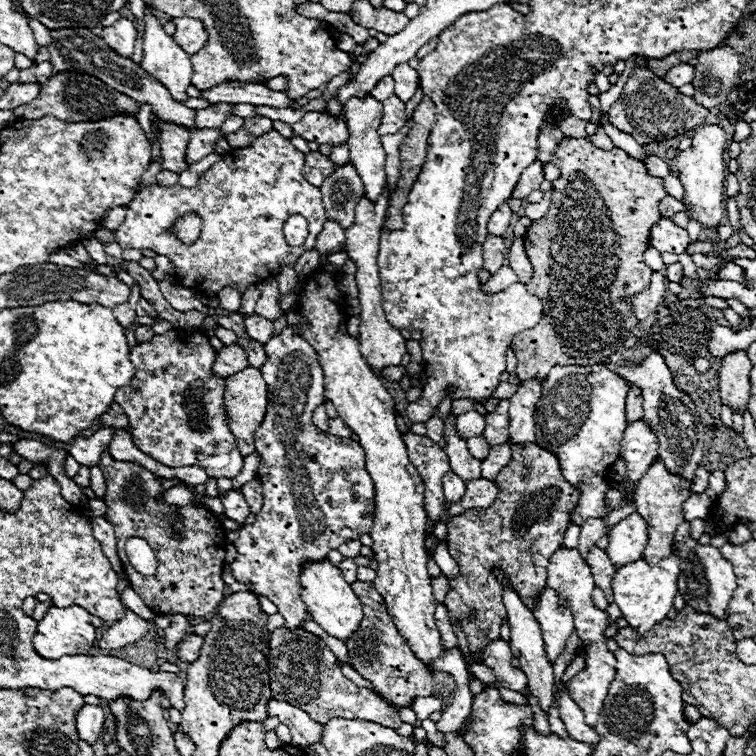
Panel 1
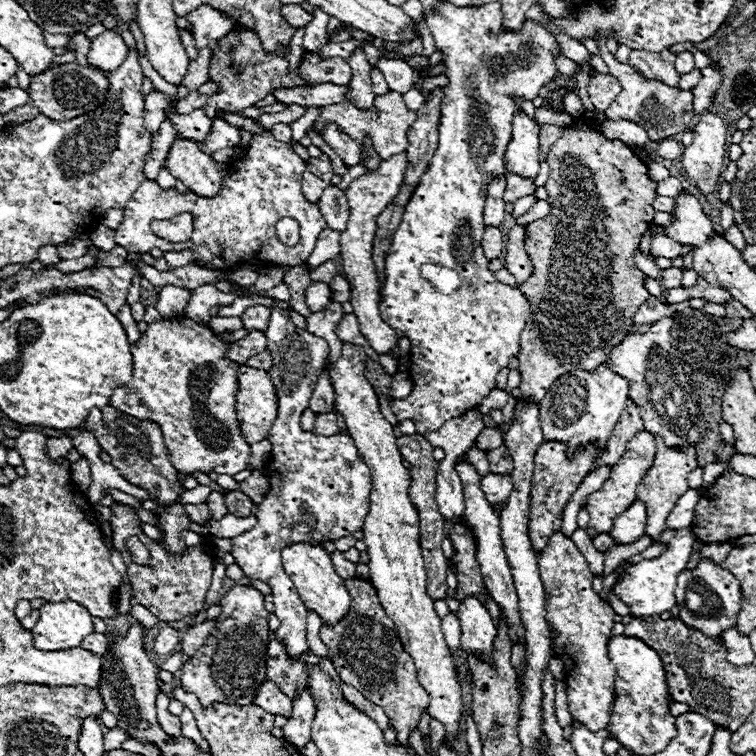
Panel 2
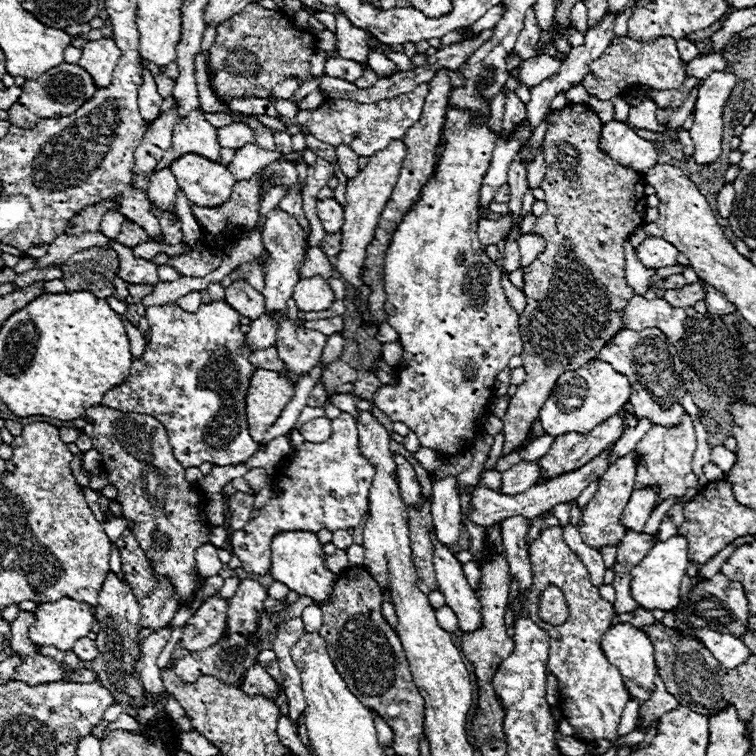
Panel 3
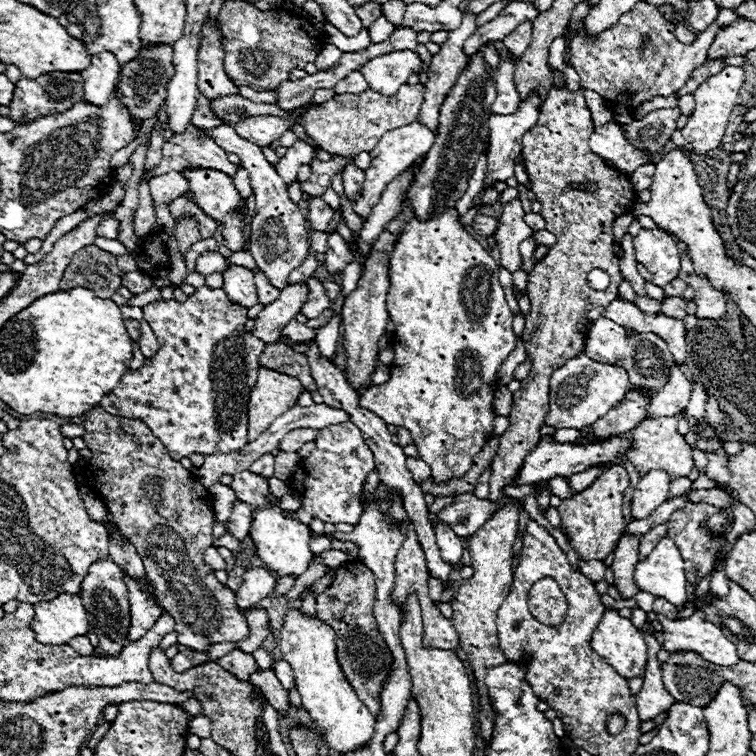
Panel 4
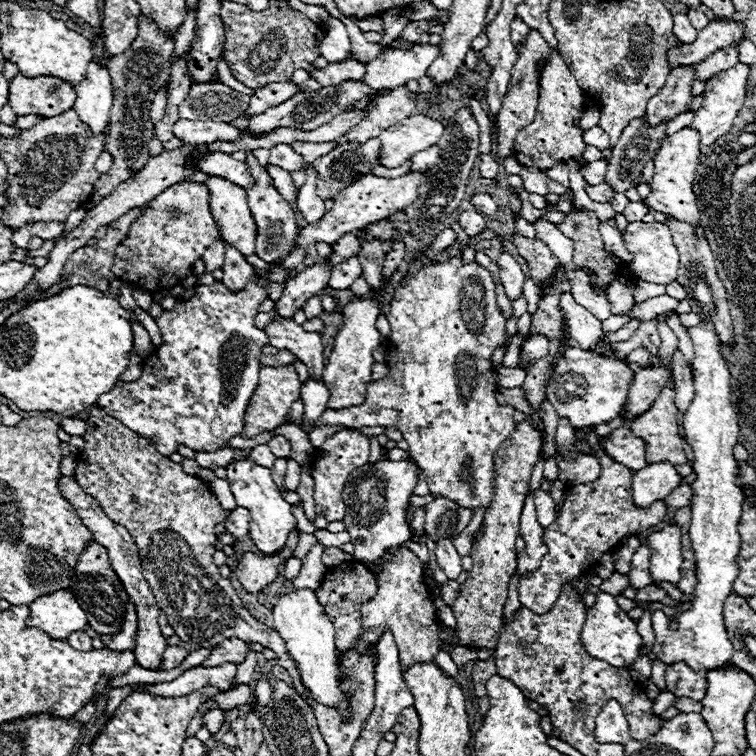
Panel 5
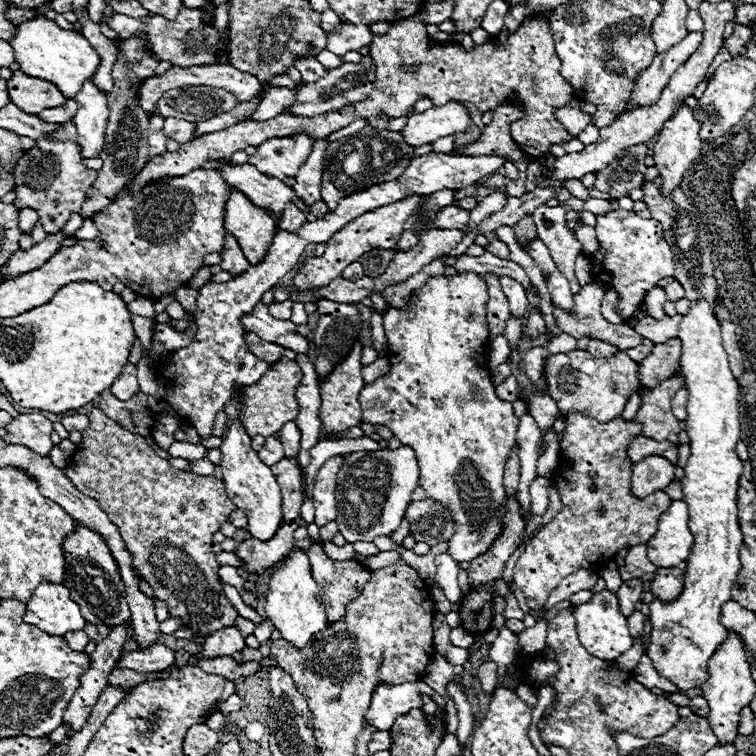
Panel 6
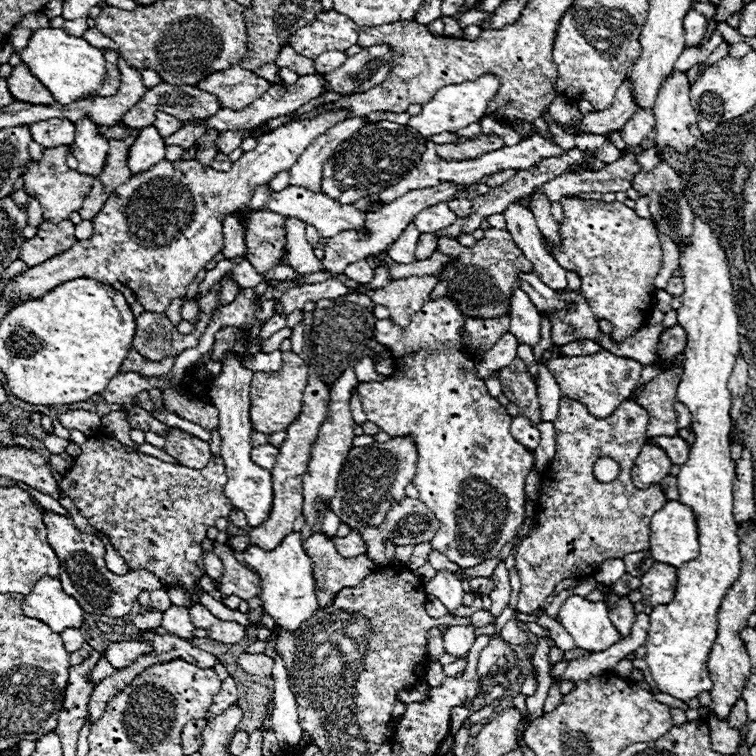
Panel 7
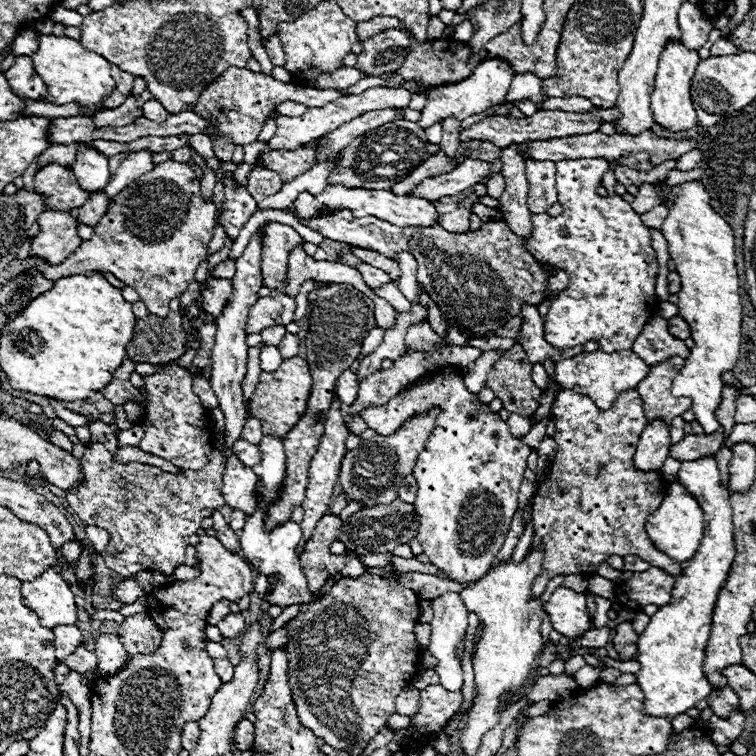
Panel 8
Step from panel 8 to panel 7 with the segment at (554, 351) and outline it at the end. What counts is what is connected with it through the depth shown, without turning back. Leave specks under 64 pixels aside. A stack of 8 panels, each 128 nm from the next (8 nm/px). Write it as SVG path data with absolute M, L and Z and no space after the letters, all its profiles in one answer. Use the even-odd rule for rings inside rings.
M514 290L512 302L510 302L510 332L516 334L516 340L520 344L536 346L540 336L540 312L528 298L524 290ZM592 340L574 341L561 346L560 356L570 357L580 356L580 354L594 354L598 350L600 350L600 346L596 342L592 342Z

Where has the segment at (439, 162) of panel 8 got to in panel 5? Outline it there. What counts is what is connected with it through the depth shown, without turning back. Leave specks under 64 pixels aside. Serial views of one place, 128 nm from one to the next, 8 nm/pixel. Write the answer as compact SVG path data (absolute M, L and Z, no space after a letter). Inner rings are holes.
M530 30L524 46L520 48L520 56L518 62L512 68L512 78L508 84L508 94L504 96L502 108L496 114L496 128L494 128L494 156L496 158L506 158L506 156L514 156L514 136L518 130L522 130L524 126L528 126L534 120L536 114L536 104L538 104L538 62L542 58L548 56L548 42L536 32Z

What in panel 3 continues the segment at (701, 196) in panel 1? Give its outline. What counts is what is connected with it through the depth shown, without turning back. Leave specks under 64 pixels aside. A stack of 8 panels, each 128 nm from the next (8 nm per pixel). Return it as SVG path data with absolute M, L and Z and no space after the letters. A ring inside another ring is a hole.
M712 72L706 80L702 80L702 86L698 90L698 100L694 106L694 124L690 128L690 138L694 142L694 154L692 158L698 164L710 164L716 162L720 156L720 142L722 142L722 130L724 130L724 106L730 98L730 92L736 86L736 76L732 72Z

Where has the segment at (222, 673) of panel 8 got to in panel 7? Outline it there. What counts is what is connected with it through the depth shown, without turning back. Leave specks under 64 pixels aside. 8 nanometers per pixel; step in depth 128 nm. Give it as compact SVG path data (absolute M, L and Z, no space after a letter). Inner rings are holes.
M228 676L228 678L222 680L220 694L214 698L214 702L212 702L212 706L210 706L208 714L206 714L206 718L222 714L222 712L224 712L232 702L236 702L236 700L238 700L238 690L236 690L236 686L234 686L234 678Z

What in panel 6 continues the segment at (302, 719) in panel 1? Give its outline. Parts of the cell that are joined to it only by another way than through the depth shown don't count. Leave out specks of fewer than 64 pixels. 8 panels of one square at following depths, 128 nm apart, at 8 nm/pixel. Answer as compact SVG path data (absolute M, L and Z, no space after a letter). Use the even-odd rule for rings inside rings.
M226 626L224 630L216 630L214 634L208 634L204 640L204 650L200 652L200 658L214 658L214 656L230 656L238 650L242 650L244 636L236 626ZM114 668L112 674L108 674L108 682L112 686L124 686L124 690L130 692L140 682L146 682L146 680L152 680L152 678L166 678L168 674L170 674L170 670L164 672L164 674L140 674L140 672L132 672L128 668Z

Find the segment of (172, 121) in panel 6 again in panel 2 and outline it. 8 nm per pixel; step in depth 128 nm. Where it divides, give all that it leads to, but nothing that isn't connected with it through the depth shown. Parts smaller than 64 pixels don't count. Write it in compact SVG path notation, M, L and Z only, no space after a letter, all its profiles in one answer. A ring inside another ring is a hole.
M280 218L276 222L276 234L284 246L296 246L300 242L300 226L292 218ZM274 304L270 308L270 322L266 328L266 336L268 336L268 352L272 356L272 368L268 370L276 392L278 392L278 418L272 424L272 430L268 432L270 440L272 440L272 452L270 452L270 460L266 464L266 476L270 480L270 490L266 494L266 498L258 504L258 512L256 512L256 526L252 530L242 532L240 536L232 538L232 556L236 560L236 564L244 570L246 578L250 580L262 580L272 588L272 596L274 596L274 614L280 618L280 628L276 630L276 638L280 638L280 642L284 642L284 646L288 646L288 656L296 656L300 654L304 648L308 648L306 642L306 606L300 600L292 580L288 578L288 574L282 568L282 556L280 550L292 542L310 542L310 544L322 544L326 540L336 540L336 538L344 538L344 536L352 536L354 532L362 530L364 526L364 518L368 514L370 508L370 470L364 464L362 456L358 454L354 440L349 434L337 433L334 436L316 436L312 432L302 432L300 430L300 416L302 412L308 408L308 400L312 396L312 390L318 382L318 376L324 368L326 362L326 352L328 346L322 338L310 334L308 330L298 328L290 316L288 310L280 308L278 304Z

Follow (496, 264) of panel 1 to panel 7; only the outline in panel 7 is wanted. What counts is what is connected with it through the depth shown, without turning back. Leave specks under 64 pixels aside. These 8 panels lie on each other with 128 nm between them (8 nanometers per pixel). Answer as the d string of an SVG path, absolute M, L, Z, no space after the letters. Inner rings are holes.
M440 202L440 204L434 204L434 206L420 210L420 214L416 214L416 218L412 222L424 234L424 232L442 230L442 228L450 226L452 222L456 222L456 216L448 210L446 202Z

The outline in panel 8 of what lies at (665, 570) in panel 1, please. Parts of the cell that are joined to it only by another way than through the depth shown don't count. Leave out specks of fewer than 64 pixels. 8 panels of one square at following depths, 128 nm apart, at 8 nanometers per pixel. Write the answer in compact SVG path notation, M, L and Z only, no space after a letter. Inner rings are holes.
M672 482L660 508L646 518L646 532L652 544L668 558L676 562L690 560L696 554L702 540L702 508L698 506L698 500L690 492L686 492L686 488L680 482Z

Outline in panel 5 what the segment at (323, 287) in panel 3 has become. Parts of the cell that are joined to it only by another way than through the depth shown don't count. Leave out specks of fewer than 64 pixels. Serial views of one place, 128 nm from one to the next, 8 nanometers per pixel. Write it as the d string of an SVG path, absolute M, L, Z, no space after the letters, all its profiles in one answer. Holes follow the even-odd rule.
M312 296L312 298L302 306L302 310L304 310L306 318L316 318L316 316L320 316L320 314L324 312L324 310L322 310L322 302L320 302L318 296Z

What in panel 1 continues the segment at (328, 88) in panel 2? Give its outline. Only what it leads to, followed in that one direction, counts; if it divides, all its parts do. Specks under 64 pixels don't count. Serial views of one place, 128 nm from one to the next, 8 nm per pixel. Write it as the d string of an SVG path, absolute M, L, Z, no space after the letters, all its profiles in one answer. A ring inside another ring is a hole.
M224 82L220 86L214 86L212 90L200 92L200 98L212 104L230 102L230 104L274 106L274 108L288 108L294 104L294 100L290 100L286 92L274 92L264 84L248 84L248 82Z

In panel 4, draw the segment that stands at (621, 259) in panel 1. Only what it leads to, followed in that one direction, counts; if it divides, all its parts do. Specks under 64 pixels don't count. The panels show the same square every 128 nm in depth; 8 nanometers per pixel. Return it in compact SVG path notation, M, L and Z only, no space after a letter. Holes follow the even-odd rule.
M552 86L548 90L548 98L544 100L544 110L540 110L540 116L536 120L536 126L530 130L530 134L524 134L522 140L522 162L530 176L536 200L544 206L540 214L548 222L546 228L558 236L558 244L552 246L548 256L538 262L528 274L528 298L532 310L526 316L522 340L528 358L532 360L532 370L522 380L520 390L514 394L510 426L500 436L500 444L492 460L492 500L506 498L502 494L504 486L514 484L516 472L520 472L524 458L540 442L540 428L546 426L544 418L550 410L548 392L552 372L568 362L568 358L574 358L584 350L584 322L602 318L604 306L618 298L618 284L624 280L618 270L620 260L612 254L612 222L620 214L632 210L632 206L636 204L636 192L632 190L632 184L624 172L608 168L600 160L600 156L590 150L588 138L594 132L594 124L582 92L582 88L570 92L566 86ZM580 182L596 182L600 190L588 194L568 188L568 184ZM592 268L602 268L610 274L610 286L606 290L592 290L588 286L586 276Z

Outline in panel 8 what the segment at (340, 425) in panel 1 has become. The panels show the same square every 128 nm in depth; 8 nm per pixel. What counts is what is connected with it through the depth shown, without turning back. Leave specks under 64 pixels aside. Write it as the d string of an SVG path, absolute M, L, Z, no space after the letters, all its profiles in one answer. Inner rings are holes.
M244 438L236 440L234 446L232 446L232 452L238 456L238 460L244 464L244 466L256 466L256 462L260 462L260 450L258 446L252 446L250 442L244 442Z

